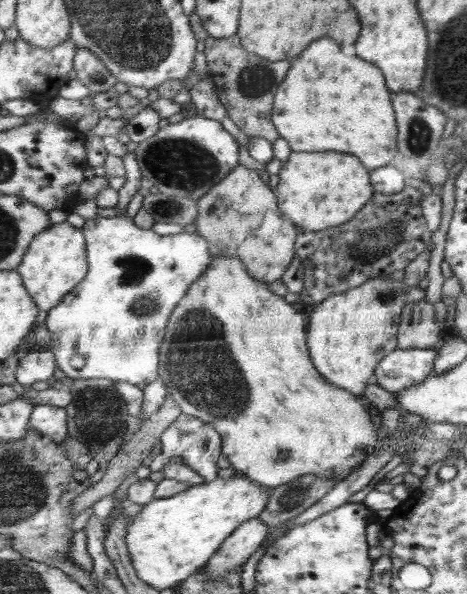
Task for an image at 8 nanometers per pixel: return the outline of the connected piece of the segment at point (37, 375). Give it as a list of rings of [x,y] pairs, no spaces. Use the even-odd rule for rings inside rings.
[[[32,348],[32,351],[22,359],[18,369],[18,382],[25,385],[33,385],[58,376],[58,359],[53,351],[43,351]]]

